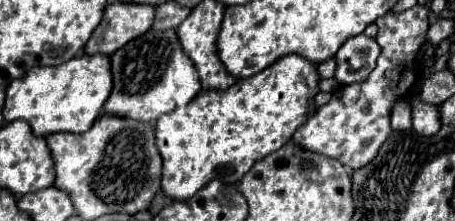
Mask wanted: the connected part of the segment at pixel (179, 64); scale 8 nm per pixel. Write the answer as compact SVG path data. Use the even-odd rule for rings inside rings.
M148 31L138 39L132 39L110 57L112 91L102 111L114 117L128 117L136 121L156 121L160 115L186 105L200 91L196 69L188 63L180 43L176 43L176 31Z

